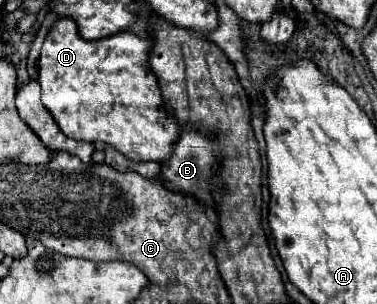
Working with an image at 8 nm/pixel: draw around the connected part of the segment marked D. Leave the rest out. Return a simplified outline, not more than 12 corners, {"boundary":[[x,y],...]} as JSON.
{"boundary":[[59,19],[41,101],[75,141],[165,163],[151,39]]}

